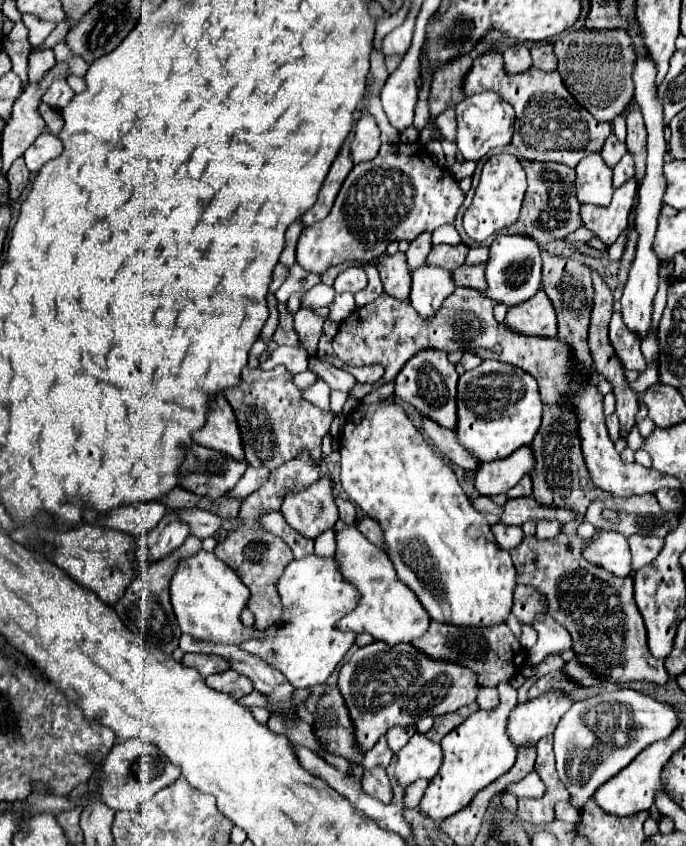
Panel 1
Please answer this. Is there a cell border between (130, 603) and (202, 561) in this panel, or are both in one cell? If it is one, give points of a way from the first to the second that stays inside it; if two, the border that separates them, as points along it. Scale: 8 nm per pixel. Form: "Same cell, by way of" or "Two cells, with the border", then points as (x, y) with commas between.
Two cells, with the border (183, 634), (172, 607), (170, 581), (182, 559), (193, 557), (198, 551), (203, 550)

